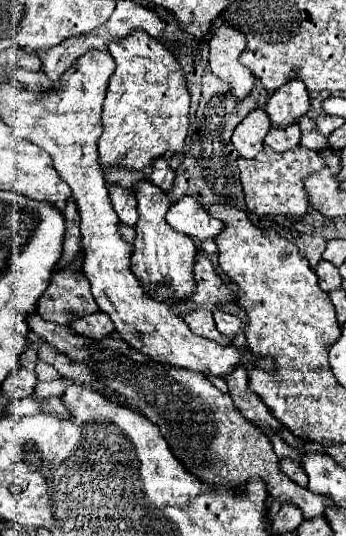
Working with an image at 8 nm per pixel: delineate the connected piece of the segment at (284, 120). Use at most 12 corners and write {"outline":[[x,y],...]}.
{"outline":[[289,81],[267,101],[273,127],[297,123],[309,111],[301,81]]}

